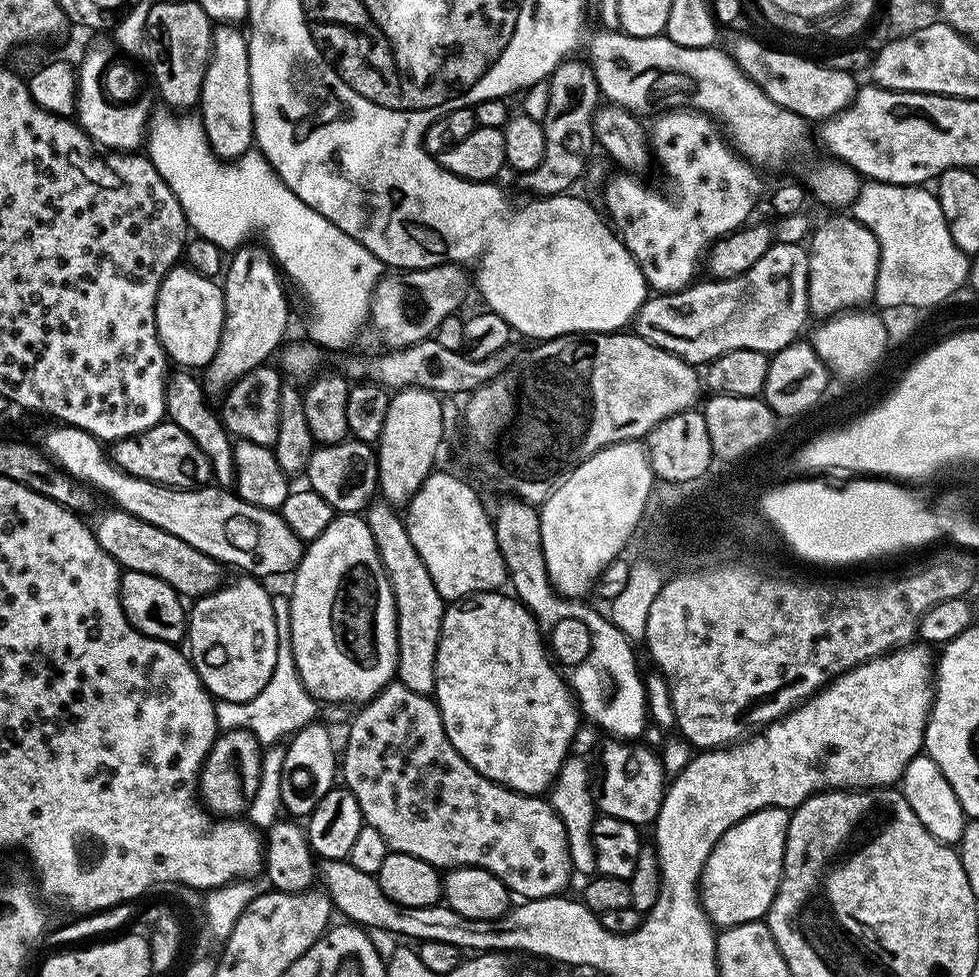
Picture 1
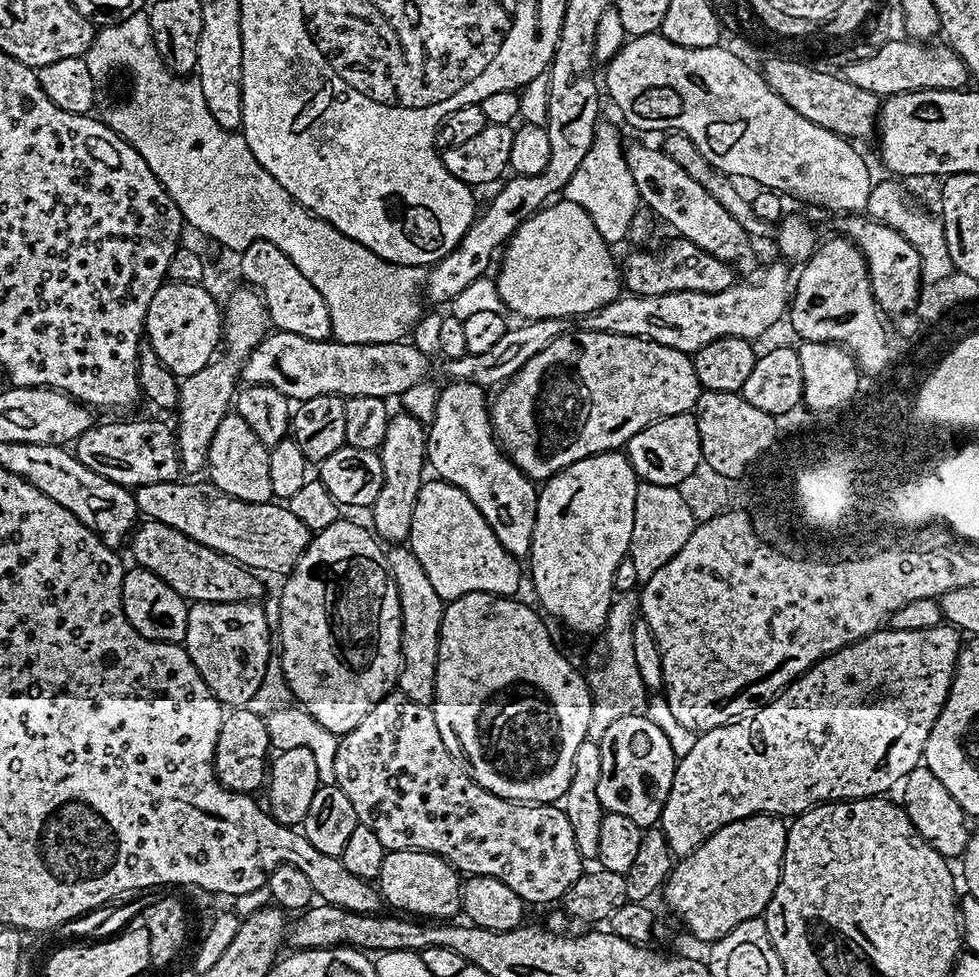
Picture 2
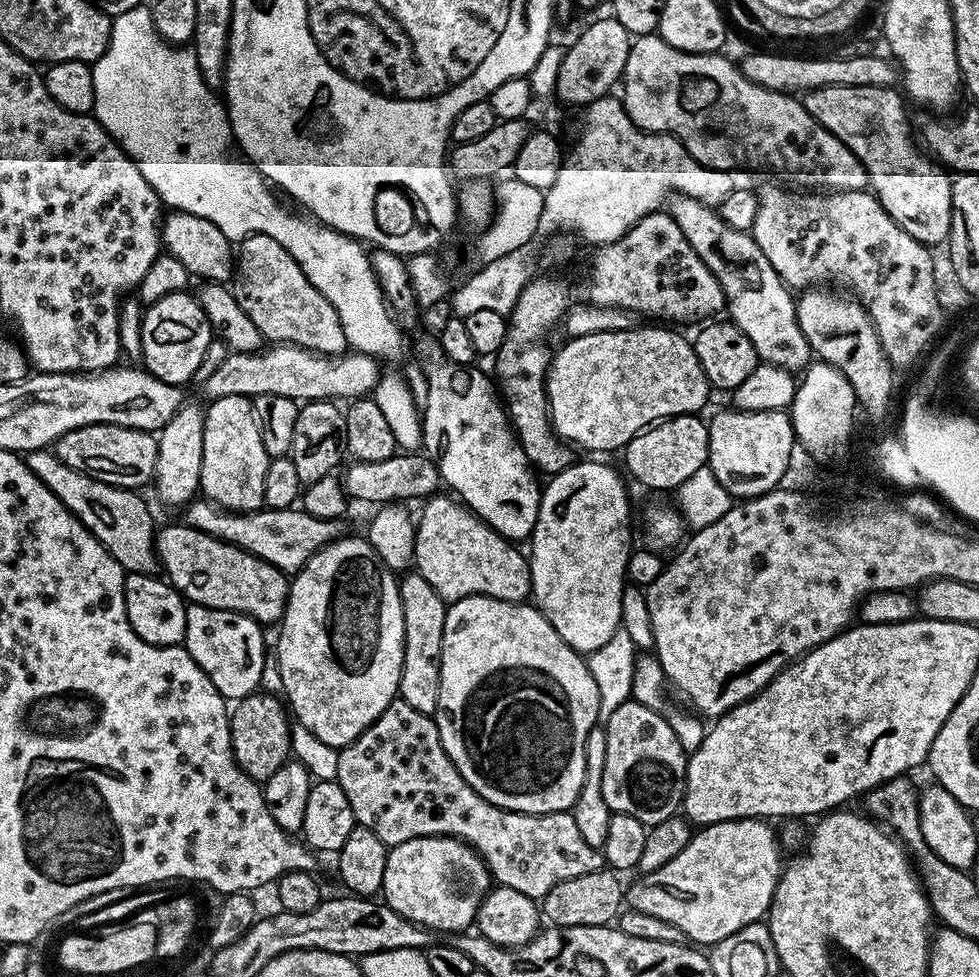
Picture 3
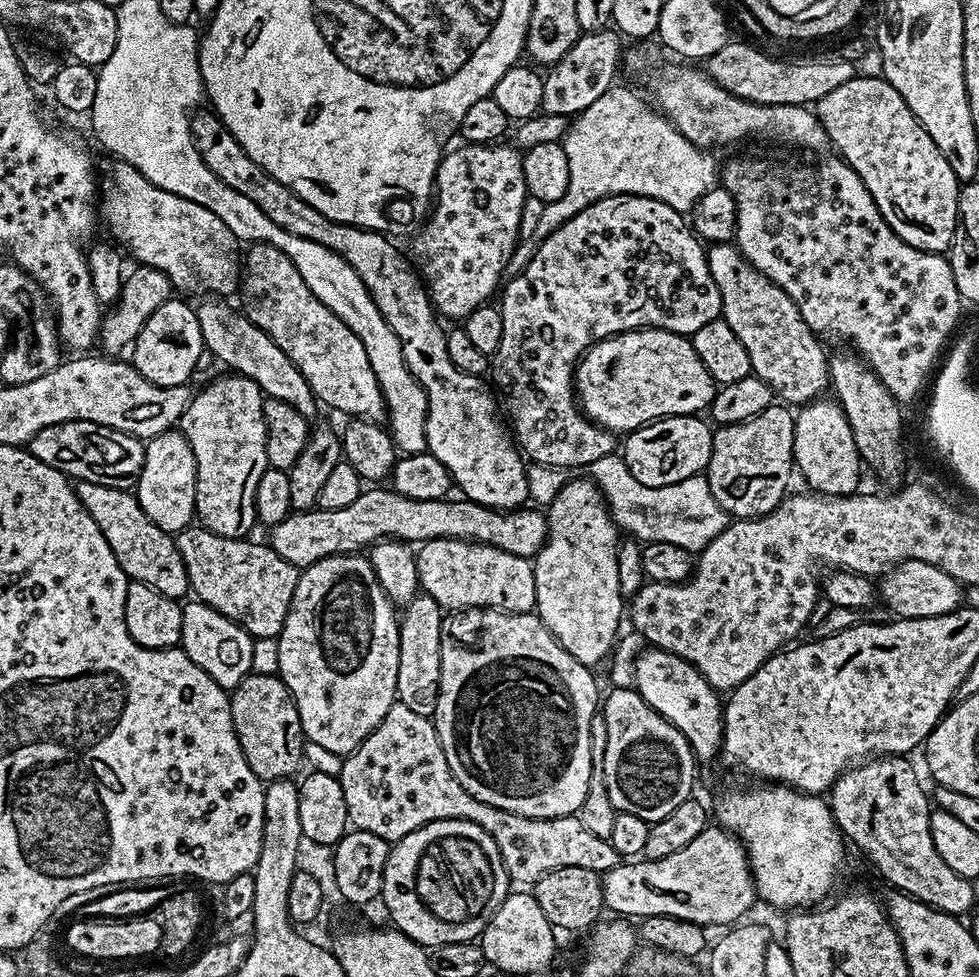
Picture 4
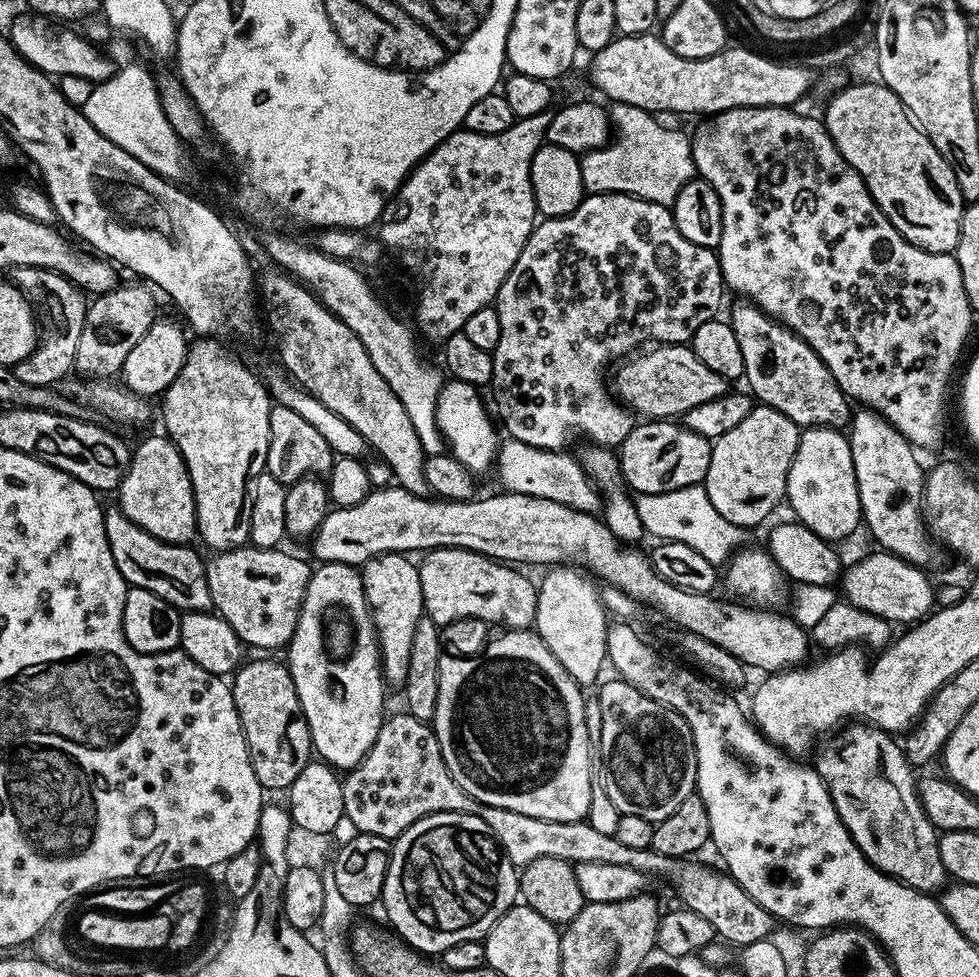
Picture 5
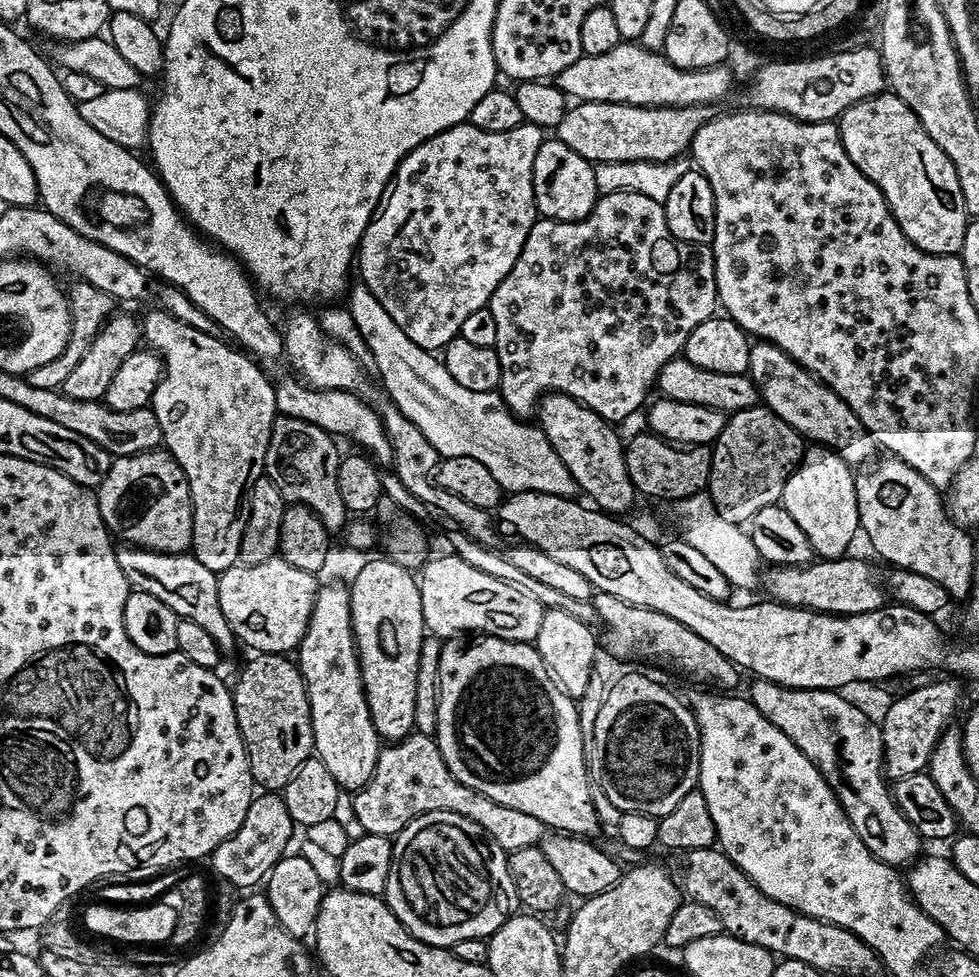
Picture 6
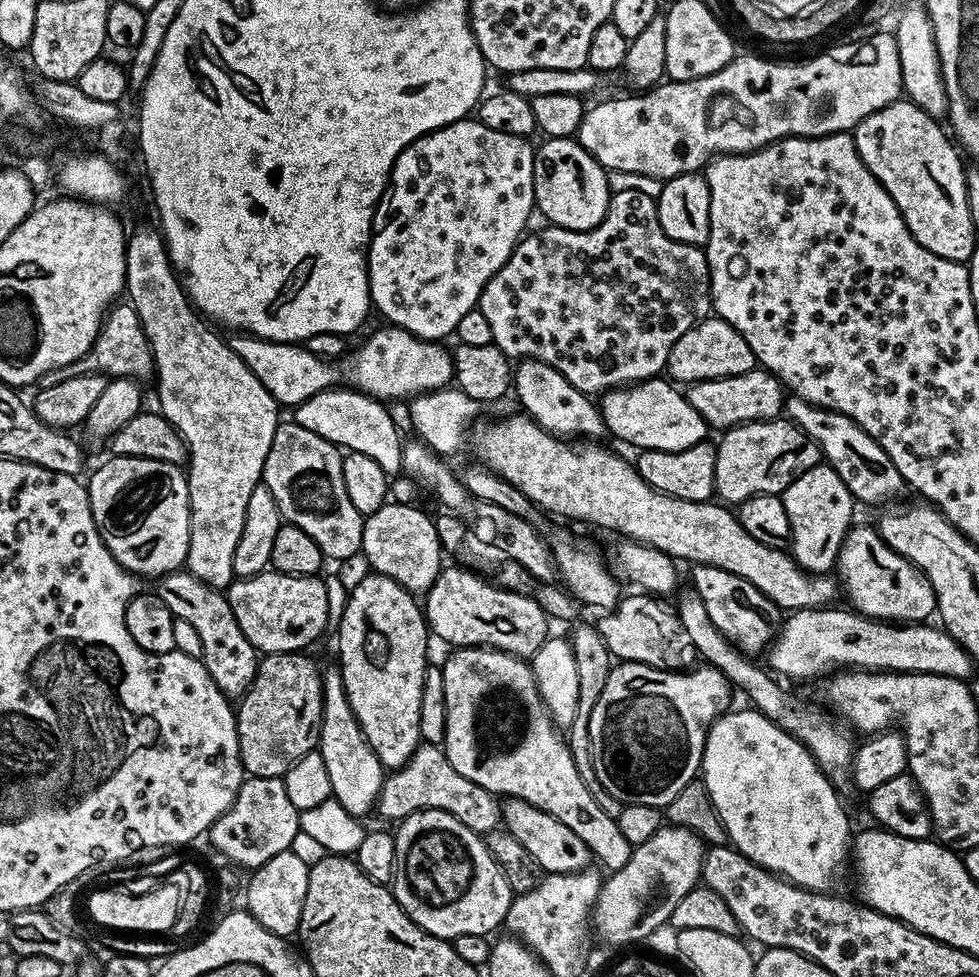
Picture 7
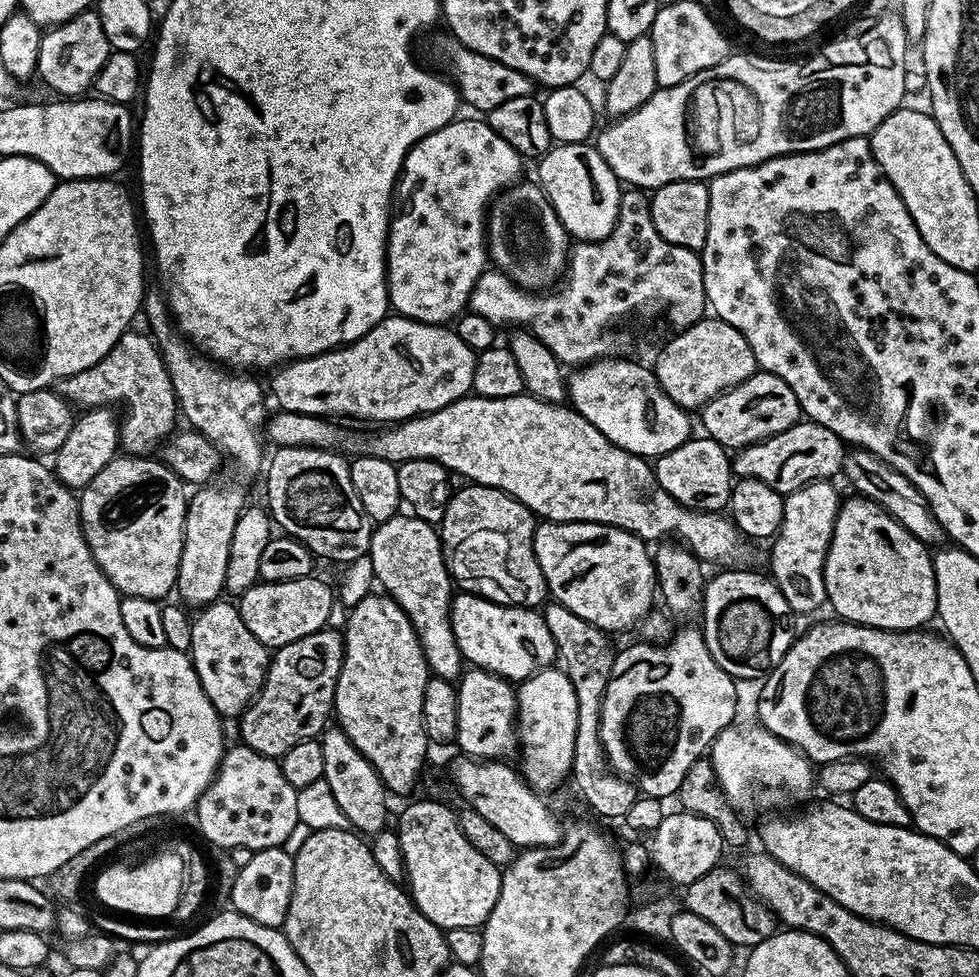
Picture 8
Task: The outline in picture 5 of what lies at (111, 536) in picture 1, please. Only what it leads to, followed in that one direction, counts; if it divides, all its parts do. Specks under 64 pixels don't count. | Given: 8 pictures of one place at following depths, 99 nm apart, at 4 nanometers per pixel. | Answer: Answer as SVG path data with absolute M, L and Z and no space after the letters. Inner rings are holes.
M245 546L215 553L204 573L210 590L212 608L238 634L247 647L283 649L292 640L308 579L314 571L300 556L291 556L279 547Z

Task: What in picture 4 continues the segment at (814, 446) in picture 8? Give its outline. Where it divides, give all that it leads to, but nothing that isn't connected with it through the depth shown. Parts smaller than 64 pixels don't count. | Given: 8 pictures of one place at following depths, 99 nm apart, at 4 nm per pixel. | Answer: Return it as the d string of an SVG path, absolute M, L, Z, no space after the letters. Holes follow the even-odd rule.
M773 406L762 410L749 420L743 420L737 424L725 424L717 427L712 433L712 453L706 469L710 494L727 512L729 517L741 520L753 520L755 516L764 516L778 507L789 491L788 479L794 476L794 446L795 422L793 413L784 406Z

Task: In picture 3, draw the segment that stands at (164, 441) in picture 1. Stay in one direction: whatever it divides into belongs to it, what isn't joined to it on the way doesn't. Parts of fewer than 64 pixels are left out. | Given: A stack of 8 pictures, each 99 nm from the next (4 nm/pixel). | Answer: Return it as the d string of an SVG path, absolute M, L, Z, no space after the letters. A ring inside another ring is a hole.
M91 424L70 430L54 445L56 456L74 470L98 478L119 488L143 489L143 484L153 479L158 462L158 442L150 432L113 424Z

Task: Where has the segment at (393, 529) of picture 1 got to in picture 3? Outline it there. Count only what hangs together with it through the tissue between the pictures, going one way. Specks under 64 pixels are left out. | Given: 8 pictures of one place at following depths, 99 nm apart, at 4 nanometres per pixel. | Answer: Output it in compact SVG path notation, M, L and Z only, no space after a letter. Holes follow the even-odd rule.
M412 570L399 577L402 618L404 619L404 657L400 675L399 699L405 700L414 710L435 717L440 689L440 659L442 658L442 634L446 626L448 609L446 602L422 578Z

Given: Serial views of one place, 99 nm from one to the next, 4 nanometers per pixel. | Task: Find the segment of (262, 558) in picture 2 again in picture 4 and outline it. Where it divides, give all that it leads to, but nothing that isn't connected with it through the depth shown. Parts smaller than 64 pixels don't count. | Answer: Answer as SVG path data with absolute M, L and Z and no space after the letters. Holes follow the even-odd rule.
M388 486L368 489L361 491L358 502L350 502L350 506L342 506L342 510L320 508L293 511L270 528L270 546L279 556L286 558L286 562L303 570L327 556L356 554L387 539L401 542L472 540L476 544L489 544L498 550L506 550L515 556L532 558L548 538L548 517L532 506L500 511L467 498L415 500L392 491Z

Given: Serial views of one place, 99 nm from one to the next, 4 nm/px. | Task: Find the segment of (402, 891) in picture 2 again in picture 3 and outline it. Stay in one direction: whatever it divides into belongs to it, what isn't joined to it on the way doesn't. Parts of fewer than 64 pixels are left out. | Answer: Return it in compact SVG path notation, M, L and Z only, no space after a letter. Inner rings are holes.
M423 836L422 838L410 838L410 842L402 842L401 844L394 844L389 847L388 857L386 858L386 874L384 875L382 896L395 912L402 914L402 918L410 918L410 922L420 924L423 928L430 928L437 934L460 934L475 925L480 903L482 903L484 897L488 895L493 884L494 881L488 871L488 867L484 864L484 859L468 844L465 844L463 840L455 840L452 836Z

